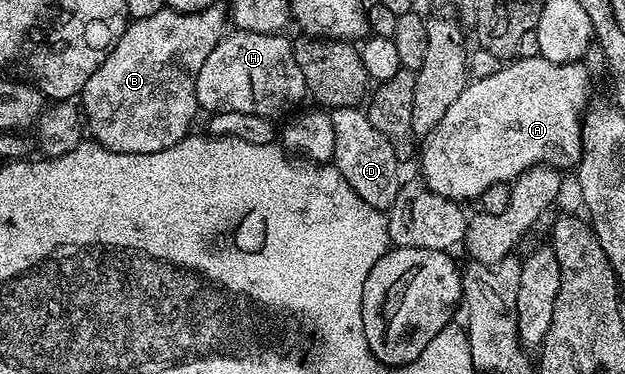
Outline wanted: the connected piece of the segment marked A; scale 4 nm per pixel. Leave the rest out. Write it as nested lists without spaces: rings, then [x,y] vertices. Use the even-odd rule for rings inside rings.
[[[517,57],[515,60],[509,61],[507,64],[504,64],[501,69],[494,74],[494,76],[489,76],[485,79],[478,79],[469,81],[468,85],[465,86],[464,91],[458,96],[458,100],[454,100],[454,104],[450,104],[450,108],[446,108],[446,116],[442,116],[442,120],[438,120],[438,128],[434,128],[431,134],[427,135],[423,139],[424,147],[419,147],[418,156],[420,152],[420,170],[424,173],[424,182],[423,185],[427,189],[432,190],[438,196],[446,196],[447,198],[454,198],[457,200],[465,200],[464,198],[476,198],[479,194],[484,194],[487,192],[491,186],[496,186],[499,182],[505,182],[505,184],[511,183],[515,178],[517,178],[522,172],[526,172],[530,168],[535,166],[554,166],[557,168],[565,168],[564,166],[570,166],[570,168],[575,167],[580,160],[581,150],[583,148],[583,141],[580,139],[580,130],[581,122],[584,119],[585,110],[588,108],[590,99],[593,97],[592,93],[592,78],[588,75],[588,70],[584,67],[585,63],[583,61],[578,62],[568,62],[568,63],[551,63],[550,60],[546,60],[542,57],[539,58],[521,58]]]

